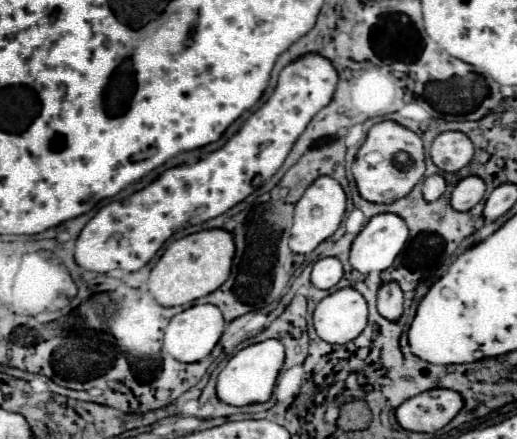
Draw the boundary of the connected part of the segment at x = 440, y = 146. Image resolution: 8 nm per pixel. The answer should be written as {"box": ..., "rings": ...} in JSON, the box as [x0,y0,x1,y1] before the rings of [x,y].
{"box":[430,131,474,173],"rings":[[[460,131],[440,133],[430,147],[430,157],[434,165],[438,165],[440,171],[448,171],[448,173],[468,165],[472,155],[474,155],[474,145]]]}

